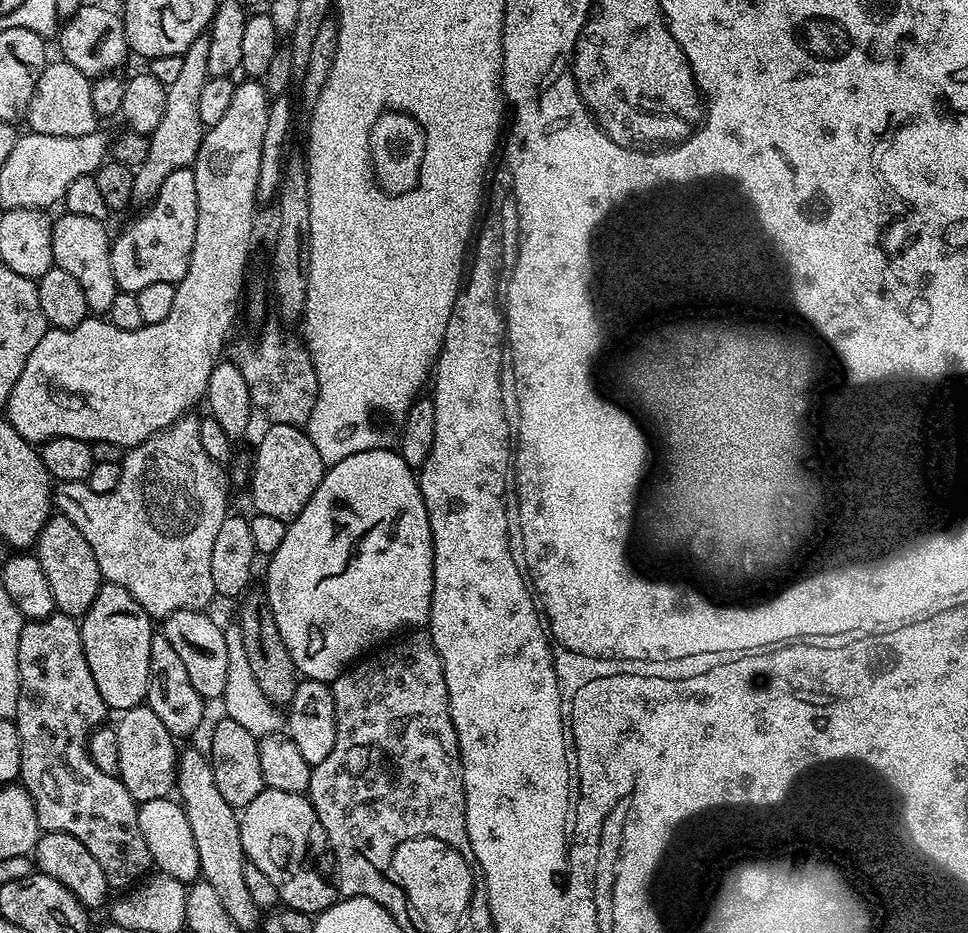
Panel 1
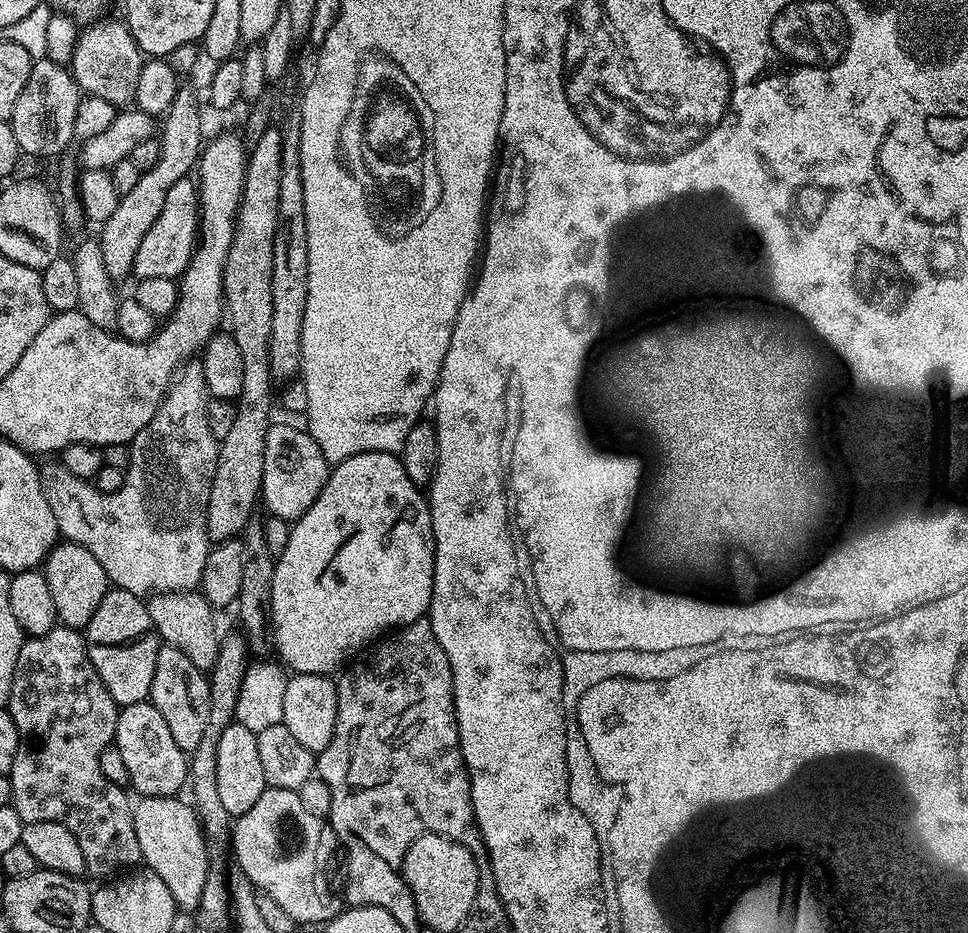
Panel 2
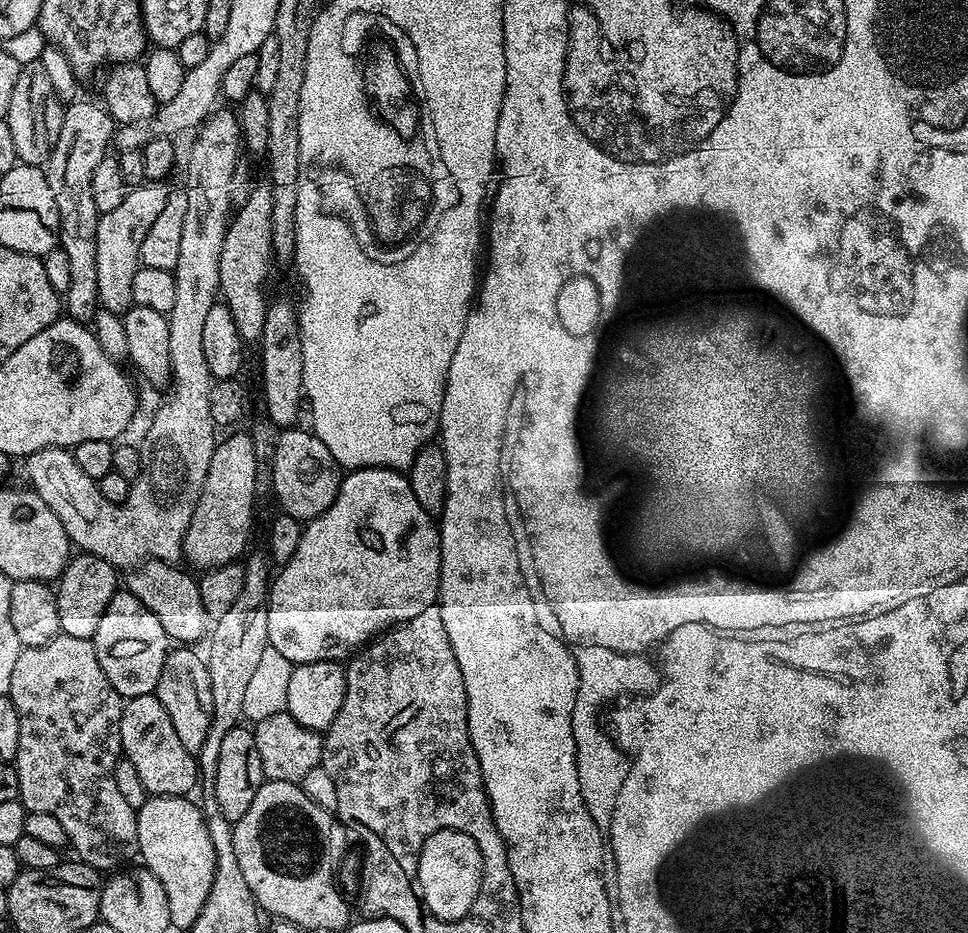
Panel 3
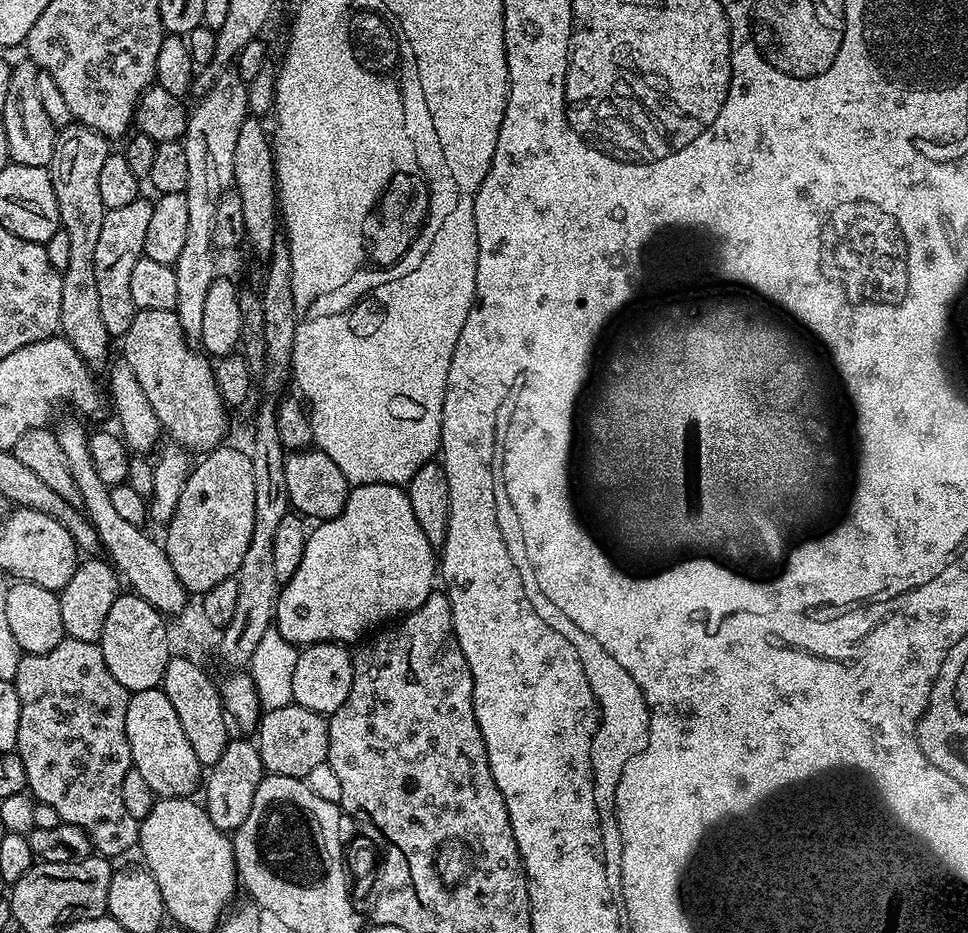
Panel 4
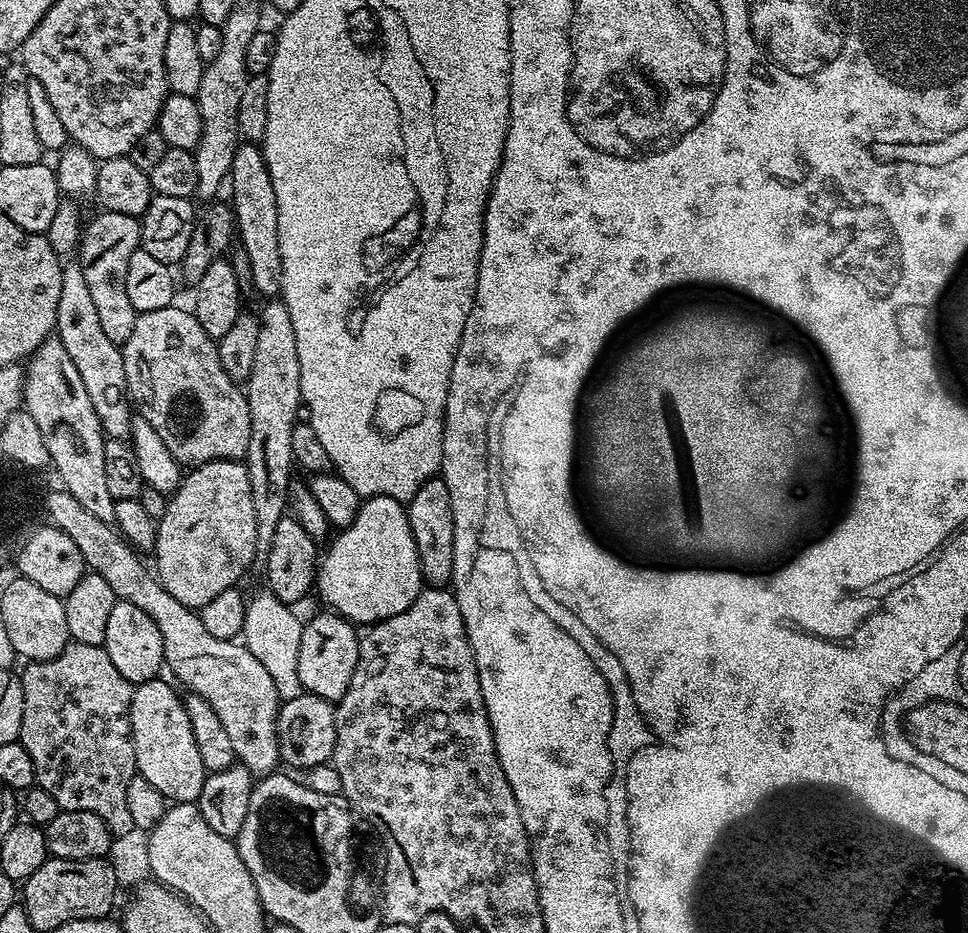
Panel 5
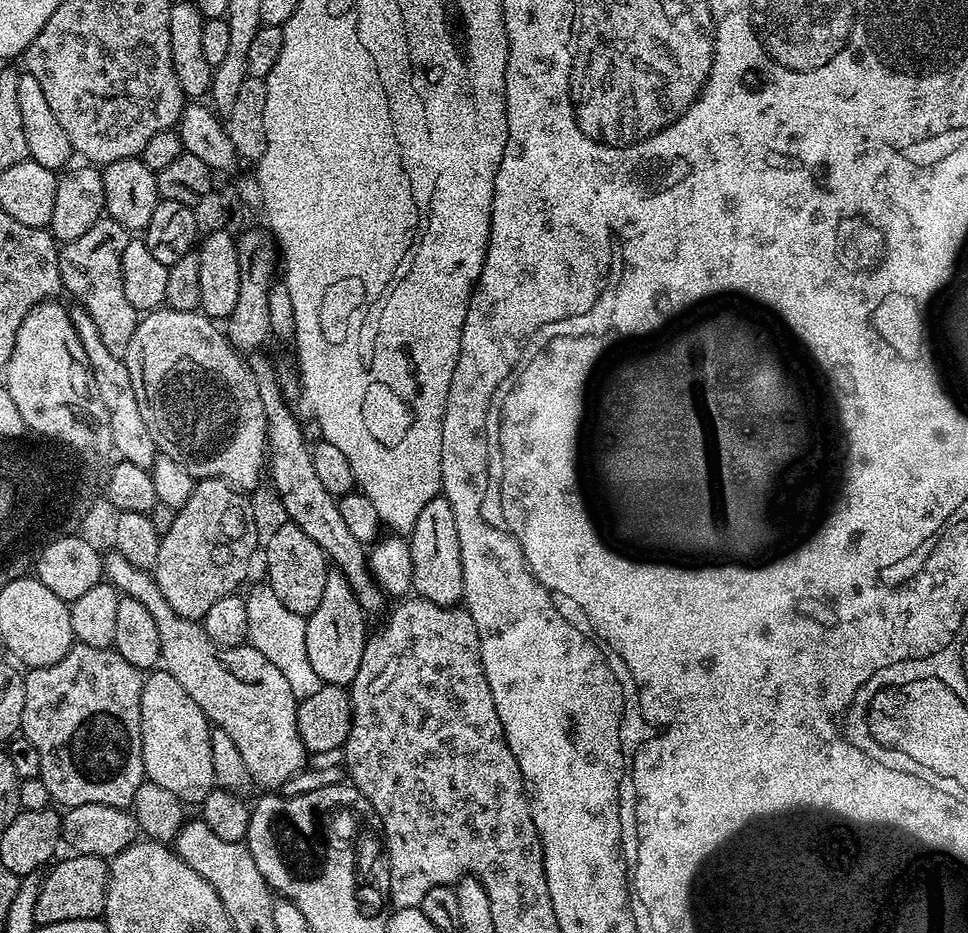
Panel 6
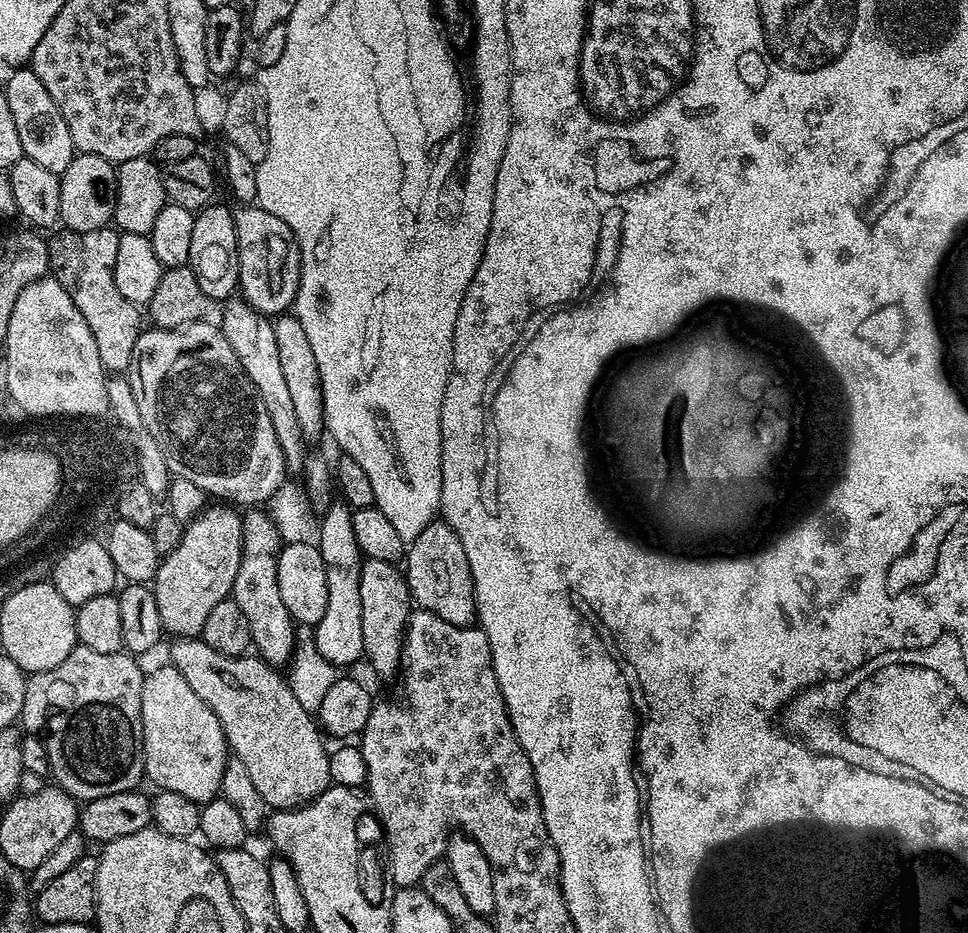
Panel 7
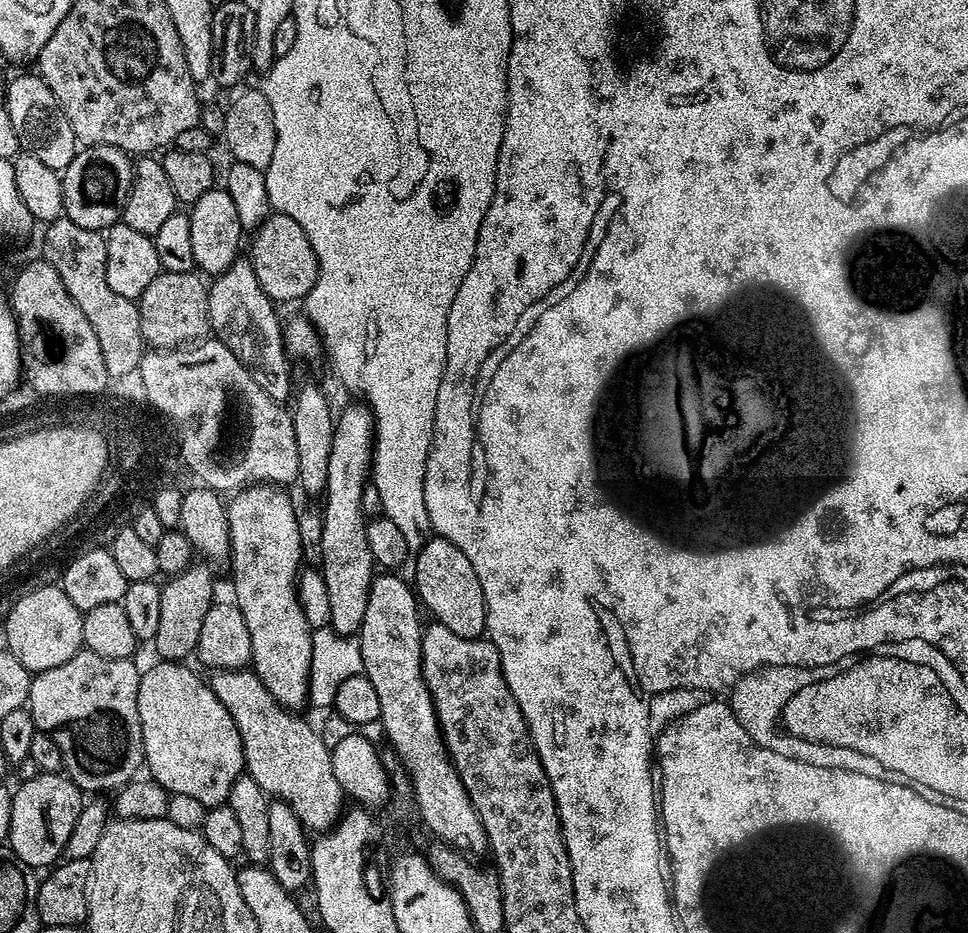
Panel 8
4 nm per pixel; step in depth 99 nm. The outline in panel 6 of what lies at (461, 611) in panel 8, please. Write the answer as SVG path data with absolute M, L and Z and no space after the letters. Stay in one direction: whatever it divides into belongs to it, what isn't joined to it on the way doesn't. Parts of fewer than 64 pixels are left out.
M443 494L430 498L422 514L418 514L418 522L414 522L414 530L410 533L408 549L412 559L412 587L415 595L443 608L457 607L464 599L462 554L454 510Z

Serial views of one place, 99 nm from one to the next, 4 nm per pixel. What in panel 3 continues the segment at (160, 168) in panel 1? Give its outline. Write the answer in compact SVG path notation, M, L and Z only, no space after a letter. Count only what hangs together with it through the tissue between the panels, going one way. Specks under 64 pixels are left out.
M145 180L136 188L130 188L126 198L114 210L103 213L98 222L98 298L100 308L123 317L133 308L134 274L141 268L140 251L150 226L166 207L170 188L163 180Z

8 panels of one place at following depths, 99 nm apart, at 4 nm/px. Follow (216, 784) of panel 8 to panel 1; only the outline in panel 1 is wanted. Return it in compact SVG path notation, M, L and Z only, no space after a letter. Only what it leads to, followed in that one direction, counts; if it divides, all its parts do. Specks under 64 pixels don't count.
M142 703L137 708L128 708L125 712L119 713L118 719L120 721L115 721L114 727L118 734L118 766L120 767L118 775L120 781L137 802L165 799L176 786L177 741L170 734L170 730L166 730L166 726L162 726L158 714L154 714L154 710L150 710L147 703Z

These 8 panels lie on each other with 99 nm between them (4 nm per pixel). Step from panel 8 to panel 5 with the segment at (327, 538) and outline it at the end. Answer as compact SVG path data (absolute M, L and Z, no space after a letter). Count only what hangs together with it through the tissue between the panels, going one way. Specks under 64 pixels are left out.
M322 610L312 621L307 621L302 630L302 646L298 646L298 676L304 692L338 702L346 694L350 686L350 678L354 678L354 670L358 666L361 633L357 625L337 612Z

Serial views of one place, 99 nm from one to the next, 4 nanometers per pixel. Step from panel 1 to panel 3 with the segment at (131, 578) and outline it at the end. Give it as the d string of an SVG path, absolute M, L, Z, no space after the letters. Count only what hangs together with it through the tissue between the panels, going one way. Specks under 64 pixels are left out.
M221 110L212 112L194 137L196 141L192 144L192 157L188 160L188 184L186 183L184 188L186 222L182 226L178 266L174 269L174 310L166 313L170 326L168 357L172 367L172 383L166 392L168 397L161 402L160 409L153 414L152 421L144 432L144 441L139 441L141 468L136 480L132 481L130 494L122 504L106 502L106 498L100 496L97 481L82 474L78 462L66 448L43 448L23 461L24 468L28 471L27 483L32 491L38 494L38 498L42 498L42 502L46 502L50 510L54 510L58 522L62 522L62 530L66 530L69 541L75 547L77 544L81 553L109 560L117 570L131 569L143 564L145 560L176 562L183 557L184 535L190 526L190 518L194 514L200 492L206 482L206 474L210 470L210 458L214 458L214 450L218 443L218 429L210 418L210 390L214 381L210 374L210 366L206 366L202 333L210 306L214 306L220 296L218 258L222 258L222 238L226 238L230 211L234 206L228 189L236 161L242 156L242 137L237 117L233 113L231 116L230 113Z

